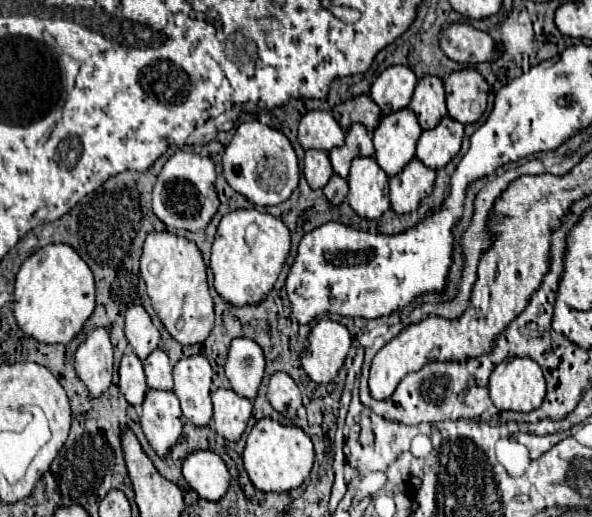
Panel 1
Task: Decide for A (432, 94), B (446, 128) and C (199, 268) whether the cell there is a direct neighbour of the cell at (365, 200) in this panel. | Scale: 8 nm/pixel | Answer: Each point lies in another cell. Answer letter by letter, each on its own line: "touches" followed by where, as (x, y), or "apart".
A: apart
B: apart
C: apart

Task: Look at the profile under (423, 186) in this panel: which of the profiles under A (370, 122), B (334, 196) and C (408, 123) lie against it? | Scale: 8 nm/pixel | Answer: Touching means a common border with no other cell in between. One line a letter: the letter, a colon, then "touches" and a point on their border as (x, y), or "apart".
A: apart
B: apart
C: touches (403, 168)

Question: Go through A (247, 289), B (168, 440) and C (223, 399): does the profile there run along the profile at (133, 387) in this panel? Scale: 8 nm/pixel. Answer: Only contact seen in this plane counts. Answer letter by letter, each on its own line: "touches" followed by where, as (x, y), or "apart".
A: apart
B: touches (144, 398)
C: apart

